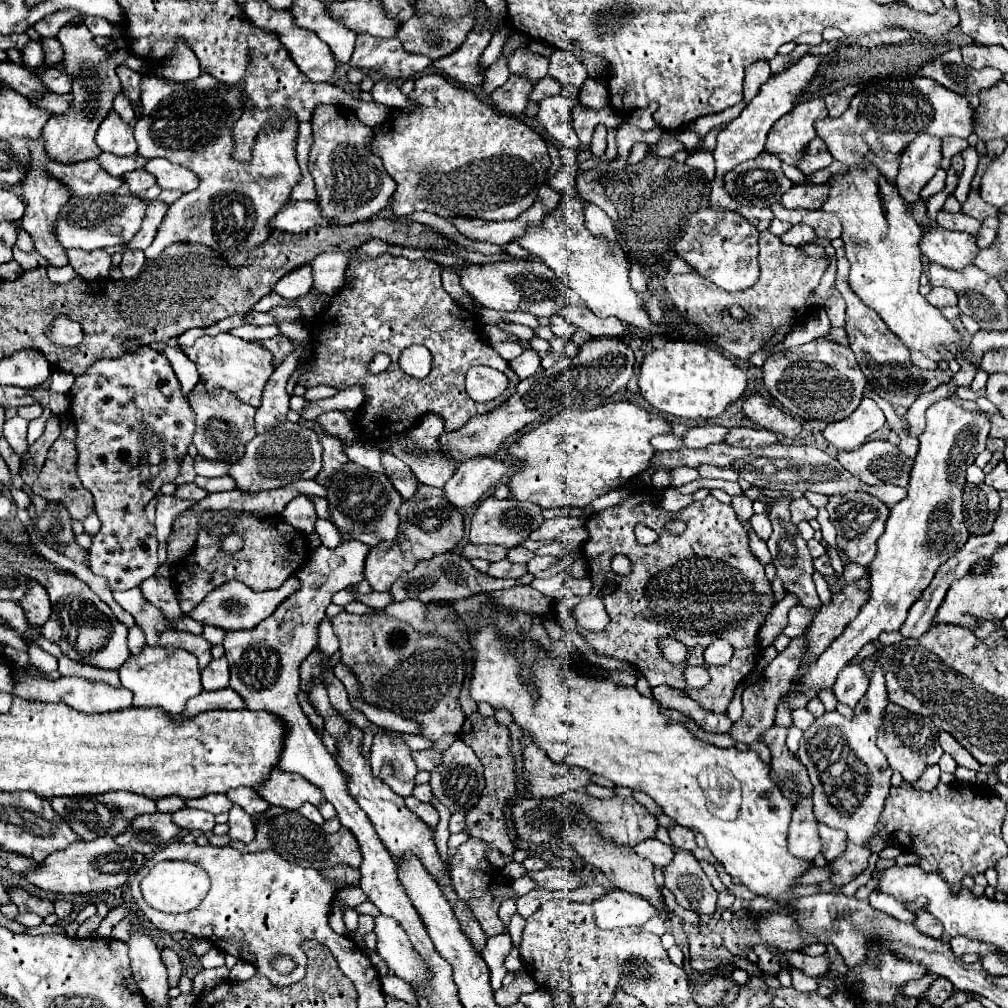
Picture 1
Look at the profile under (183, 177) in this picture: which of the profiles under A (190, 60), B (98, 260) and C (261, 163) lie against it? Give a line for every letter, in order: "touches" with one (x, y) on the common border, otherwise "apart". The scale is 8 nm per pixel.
A: apart
B: apart
C: touches (183, 167)

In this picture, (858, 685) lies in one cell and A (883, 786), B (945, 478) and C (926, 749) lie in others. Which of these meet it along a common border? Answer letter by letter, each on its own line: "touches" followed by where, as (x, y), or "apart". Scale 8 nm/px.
A: touches (864, 693)
B: touches (838, 673)
C: apart

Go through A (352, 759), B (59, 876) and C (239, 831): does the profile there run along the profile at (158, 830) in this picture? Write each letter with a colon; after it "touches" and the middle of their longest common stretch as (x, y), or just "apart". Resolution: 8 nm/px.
A: apart
B: touches (127, 846)
C: apart

